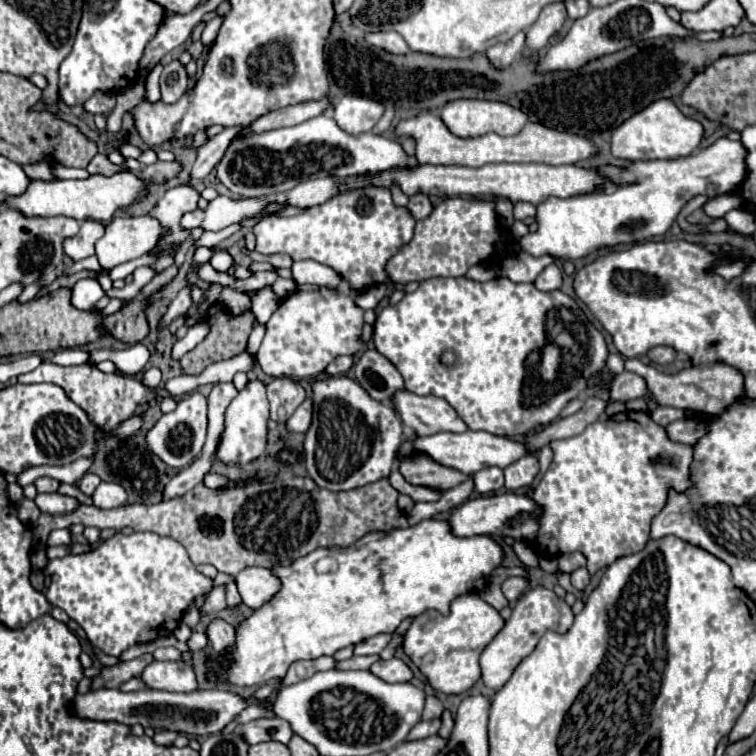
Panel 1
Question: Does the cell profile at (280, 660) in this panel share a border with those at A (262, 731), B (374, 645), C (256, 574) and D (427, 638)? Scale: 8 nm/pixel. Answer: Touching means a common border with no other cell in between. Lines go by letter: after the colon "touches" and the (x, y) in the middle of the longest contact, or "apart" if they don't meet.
A: apart
B: touches (372, 636)
C: touches (275, 593)
D: touches (449, 605)

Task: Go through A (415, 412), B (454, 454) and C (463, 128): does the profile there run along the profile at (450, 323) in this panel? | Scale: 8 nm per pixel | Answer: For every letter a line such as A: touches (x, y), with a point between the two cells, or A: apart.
A: touches (441, 398)
B: touches (495, 434)
C: apart

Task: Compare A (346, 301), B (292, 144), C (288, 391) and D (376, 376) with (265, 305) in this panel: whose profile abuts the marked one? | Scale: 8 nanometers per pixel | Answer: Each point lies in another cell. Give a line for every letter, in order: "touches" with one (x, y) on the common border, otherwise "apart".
A: touches (273, 311)
B: apart
C: apart
D: apart

